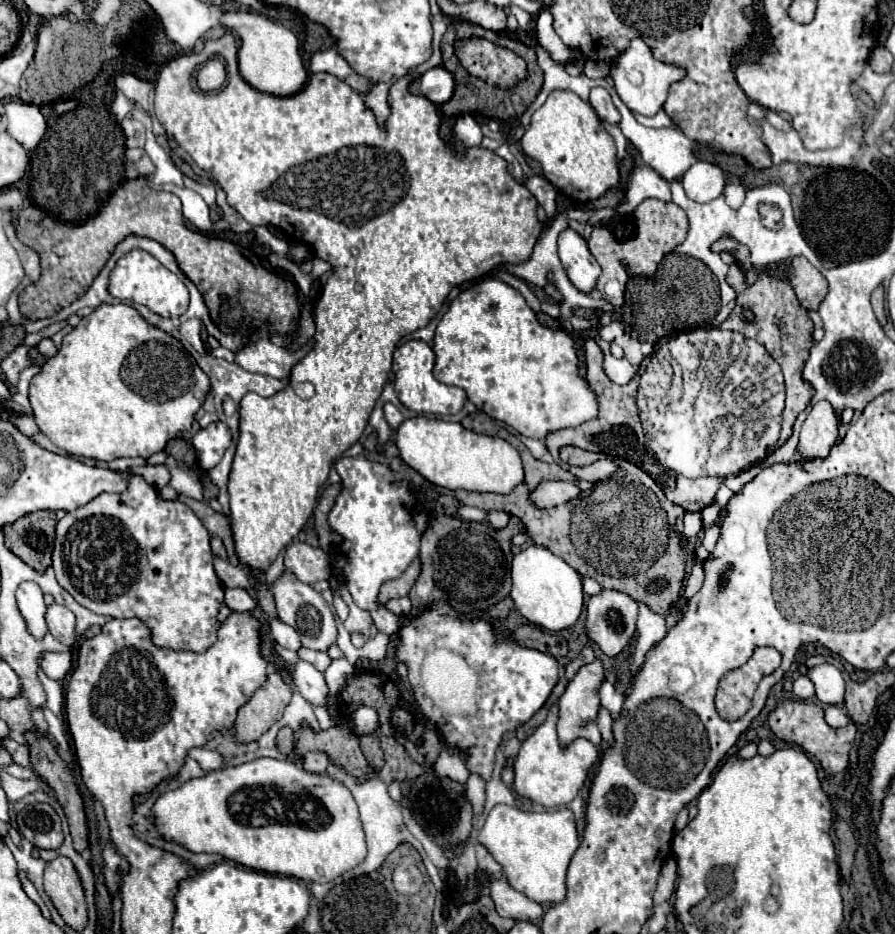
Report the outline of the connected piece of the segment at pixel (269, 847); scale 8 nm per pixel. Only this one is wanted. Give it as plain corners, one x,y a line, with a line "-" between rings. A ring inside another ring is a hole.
255,759
255,761
249,761
249,763
241,763
241,765
235,765
235,767
227,767
227,769
219,769
219,771
207,773
207,775
197,777
197,779
189,779
187,783
183,783
181,787
173,789
173,791
165,791
153,803
153,807
149,811
149,819
151,819
151,825
157,831
159,839
177,843
177,845
185,847
191,853
217,853
217,855
221,855
225,859
231,859
231,861
235,861
239,865
245,865
245,867
251,867
251,869
257,869
257,871
291,875
291,877
297,877
297,879
303,879
303,881
319,881
319,883
331,881
337,875
341,875
341,873
349,871
351,867
355,867
367,853
363,825
359,823
359,811
355,807
355,801
353,801
351,793
345,787
341,787
339,783
333,783
333,779
329,779
325,775
307,773
305,769
297,767
295,763
279,761
279,759

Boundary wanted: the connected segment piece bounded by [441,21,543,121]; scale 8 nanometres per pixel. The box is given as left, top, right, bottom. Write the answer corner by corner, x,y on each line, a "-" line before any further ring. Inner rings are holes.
453,21
453,23
449,25
449,31
447,31
445,37
443,37
441,51
443,51
443,65
445,65
445,69
449,69
449,71
453,73
455,83
457,83
451,101
447,101
445,107
441,107
443,113
449,115
449,117
453,117
453,115
467,115
467,113
479,113
479,115
485,115
485,117
489,117
489,119
501,119
501,121
503,121
503,119
507,121
507,119
513,119
513,117
521,117
521,115
525,113
525,109
533,103
537,91
541,89
543,73
541,73
541,69
539,69
539,65
537,65
535,51
533,51
531,47
523,45
521,41
509,39
505,33
495,33
495,31
484,29
480,26
473,25
473,23
467,23
467,21
461,21
461,23
459,23
459,21
-
473,35
489,39
489,41
493,41
493,43
497,43
497,45
503,45
503,47
515,51
517,55
521,55
521,57
525,59
525,63
527,63
527,77
525,77
523,81
519,81
515,87
511,87
511,89
479,89
479,79
469,77
467,71
459,65
459,61
457,61
457,57
455,57
455,53
453,53
453,41
455,41
455,39
459,39
459,37
473,37

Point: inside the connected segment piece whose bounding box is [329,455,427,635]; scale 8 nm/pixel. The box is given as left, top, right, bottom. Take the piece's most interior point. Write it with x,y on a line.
376,514

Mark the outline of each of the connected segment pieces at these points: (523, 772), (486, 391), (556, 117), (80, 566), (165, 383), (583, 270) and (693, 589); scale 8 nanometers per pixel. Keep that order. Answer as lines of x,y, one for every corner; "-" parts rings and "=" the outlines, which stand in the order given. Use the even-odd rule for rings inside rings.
553,703
547,719
523,741
519,755
513,763
515,769
515,791
521,797
531,799
533,803
545,807
565,807
569,805
577,793
583,789
589,769
599,763
597,745
589,739
573,739
569,745
561,747
557,737
557,721
559,721
559,705
=
487,277
461,291
449,305
435,331
433,375
445,385
461,387
469,401
489,417
511,425
525,437
543,439
549,431
577,427
599,413
599,403
587,377
579,375
579,357
573,335
559,327
541,325
523,295
497,277
=
553,91
547,101
543,103
541,109
537,109
531,117
531,125
527,127
523,139
521,139
523,151
541,163
543,177
555,185
555,189
563,191
565,195
579,199
579,201
589,201
589,199
599,199
605,195
609,189
619,187
619,167
617,167
617,149
613,137
603,129
599,115
595,109
579,99
571,91
=
131,475
125,493
101,493
87,505
65,513
55,527
53,569
57,583
83,607
107,617
137,617
151,631
155,647
207,651
217,639
217,615
225,587
213,567
209,531
179,499
165,501
143,477
=
117,303
117,305
97,307
89,317
83,317
79,321
79,325
65,335
59,353
55,357
47,359
45,365
41,367
41,371
31,379
29,401
31,401
31,407
33,407
33,419
35,419
37,427
57,447
69,451
71,455
81,455
81,457
89,457
89,459
101,459
101,461
113,461
117,457
151,457
155,453
163,451
167,441
171,441
177,433
191,429
193,417
199,411
199,407
203,405
207,393
209,393
209,377
199,367
193,367
193,359
187,355
183,345
177,339
173,339
171,335
163,333
161,329
147,325
147,321
133,307
129,307
125,303
=
567,227
559,235
559,257
567,271
569,281
583,293
591,293
595,289
601,267
597,259
591,255
587,241
571,227
=
695,561
693,569
691,569
691,575
687,579
687,585
685,585
685,597
693,597
703,585
703,565
699,561

